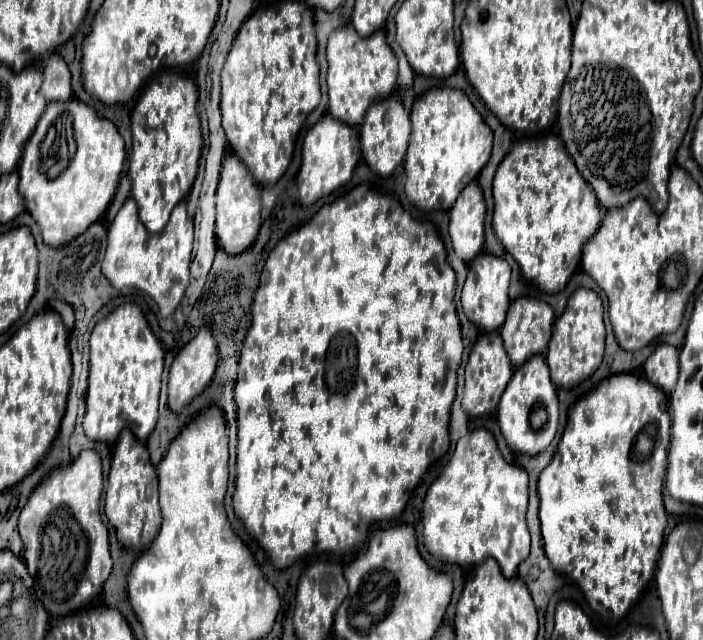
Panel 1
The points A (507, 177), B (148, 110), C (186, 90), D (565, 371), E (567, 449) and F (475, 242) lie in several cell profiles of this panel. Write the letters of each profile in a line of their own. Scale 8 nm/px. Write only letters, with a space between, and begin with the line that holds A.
A
B C
D
E
F

